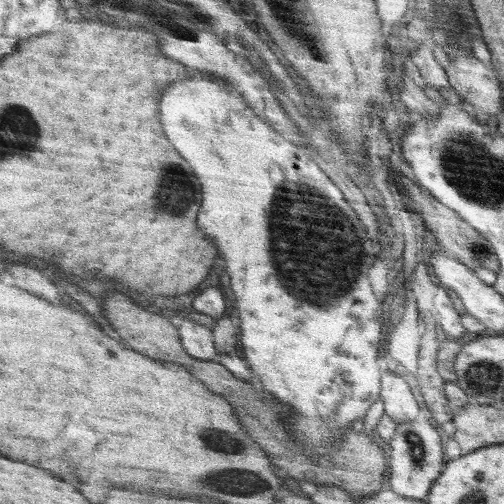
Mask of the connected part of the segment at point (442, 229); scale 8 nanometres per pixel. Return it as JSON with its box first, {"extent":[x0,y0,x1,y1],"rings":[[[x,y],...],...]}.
{"extent":[386,163,499,272],"rings":[[[386,163],[386,166],[390,170],[390,178],[392,178],[394,186],[402,194],[402,198],[408,202],[410,210],[416,209],[418,215],[424,219],[425,228],[430,230],[433,239],[435,242],[438,242],[441,249],[454,255],[461,264],[472,270],[485,268],[498,272],[499,263],[494,254],[493,247],[479,232],[476,232],[463,218],[460,218],[460,215],[455,210],[444,206],[437,198],[434,198],[419,183],[408,179],[399,171],[396,171],[396,169],[392,169],[388,163]]]}

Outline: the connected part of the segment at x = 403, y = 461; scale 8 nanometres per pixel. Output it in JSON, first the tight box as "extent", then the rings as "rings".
{"extent":[387,417,445,499],"rings":[[[426,417],[416,420],[405,420],[395,428],[394,437],[387,445],[388,449],[388,484],[392,492],[406,498],[424,499],[432,483],[442,474],[445,468],[442,440]]]}

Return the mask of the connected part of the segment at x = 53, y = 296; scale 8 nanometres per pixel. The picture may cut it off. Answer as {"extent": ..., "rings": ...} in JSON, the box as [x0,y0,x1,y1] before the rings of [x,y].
{"extent":[12,264,62,302],"rings":[[[12,264],[12,274],[18,276],[18,286],[22,286],[24,290],[38,294],[50,302],[62,300],[60,288],[52,280],[48,280],[40,270],[36,270],[28,264]]]}

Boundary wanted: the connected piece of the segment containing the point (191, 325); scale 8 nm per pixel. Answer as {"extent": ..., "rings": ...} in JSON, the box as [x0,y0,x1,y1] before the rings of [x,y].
{"extent":[181,310,220,360],"rings":[[[187,310],[183,312],[184,322],[181,326],[183,345],[188,354],[200,360],[217,359],[220,352],[215,341],[215,331],[212,327],[194,322]]]}

